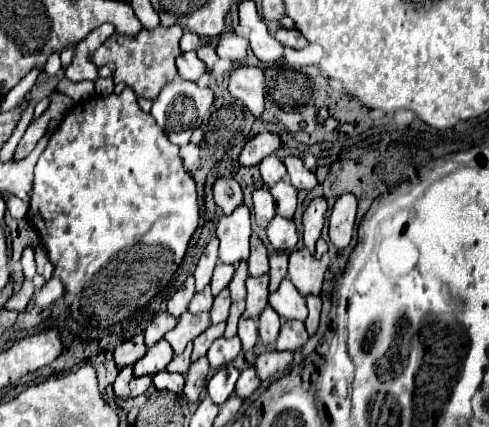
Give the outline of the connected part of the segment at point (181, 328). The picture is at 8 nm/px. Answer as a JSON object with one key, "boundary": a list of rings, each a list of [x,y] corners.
{"boundary":[[[181,313],[181,317],[177,319],[175,329],[171,329],[169,333],[165,333],[165,339],[169,341],[169,345],[173,347],[173,353],[181,353],[181,349],[185,349],[187,343],[191,343],[201,331],[205,331],[209,327],[209,313]]]}

